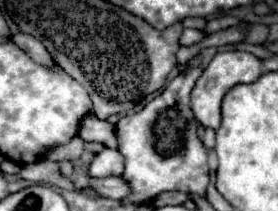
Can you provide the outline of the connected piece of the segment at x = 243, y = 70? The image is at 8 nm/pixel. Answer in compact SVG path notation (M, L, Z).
M224 51L216 53L208 67L204 69L202 77L198 79L194 91L192 91L192 111L198 123L210 129L218 129L220 125L220 103L222 97L238 83L254 83L262 75L262 61L246 51Z

